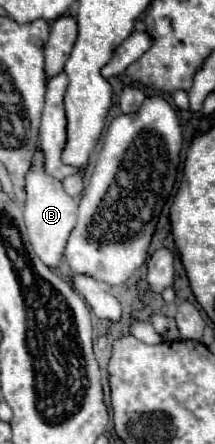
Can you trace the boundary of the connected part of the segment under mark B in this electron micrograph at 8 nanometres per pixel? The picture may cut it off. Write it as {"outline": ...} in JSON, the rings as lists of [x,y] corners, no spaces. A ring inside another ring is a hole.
{"outline":[[[37,151],[37,157],[33,161],[33,173],[29,173],[25,189],[27,189],[25,225],[27,225],[29,241],[31,241],[37,257],[47,267],[57,269],[61,259],[63,259],[63,251],[65,251],[69,233],[73,231],[73,227],[77,223],[77,201],[65,193],[61,181],[43,173],[43,153],[41,151]]]}

